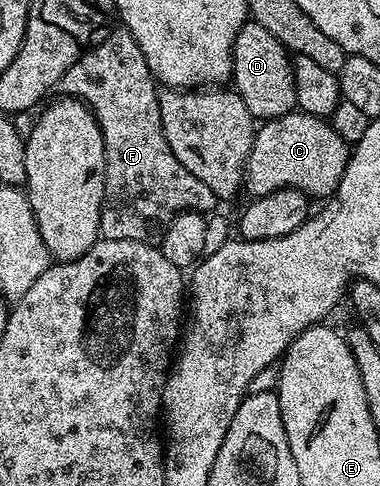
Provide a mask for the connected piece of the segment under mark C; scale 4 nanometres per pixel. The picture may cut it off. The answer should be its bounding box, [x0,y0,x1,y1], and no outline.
[244,112,350,200]

